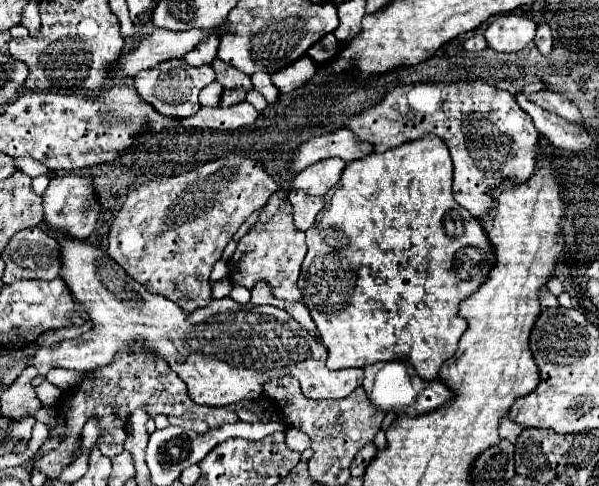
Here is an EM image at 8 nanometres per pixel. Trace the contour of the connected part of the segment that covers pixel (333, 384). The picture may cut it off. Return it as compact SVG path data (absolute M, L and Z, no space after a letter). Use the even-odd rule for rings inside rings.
M50 232L50 236L60 242L64 252L62 280L88 312L94 326L78 340L62 340L36 352L32 364L38 368L44 381L34 389L43 406L56 404L62 394L57 386L45 379L48 368L62 366L88 372L98 366L108 366L120 350L154 352L158 358L166 360L186 382L188 396L204 406L226 406L242 400L254 400L253 403L258 405L256 398L260 398L266 380L280 376L296 378L302 394L314 400L346 398L354 388L362 386L362 368L328 370L326 346L282 308L254 306L252 302L238 304L228 296L212 300L208 306L186 314L186 310L172 300L140 286L100 248L54 232Z

